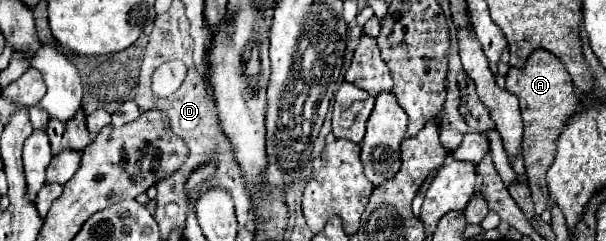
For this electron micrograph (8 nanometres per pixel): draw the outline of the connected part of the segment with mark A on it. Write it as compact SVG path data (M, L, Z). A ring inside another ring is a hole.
M538 48L528 56L524 68L508 68L506 74L506 86L508 92L512 92L522 110L524 118L524 140L522 140L522 158L526 166L528 186L532 192L532 200L536 206L536 214L542 214L548 208L548 186L546 186L546 172L554 160L556 150L556 138L560 130L564 128L564 122L568 116L576 112L576 106L580 104L580 98L574 92L572 78L568 76L564 64L552 56L552 52L544 52L544 48Z

